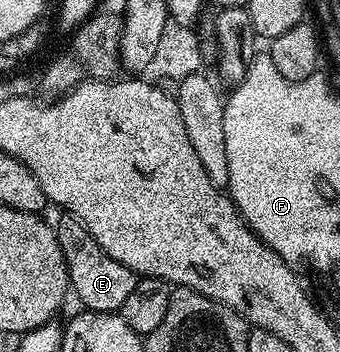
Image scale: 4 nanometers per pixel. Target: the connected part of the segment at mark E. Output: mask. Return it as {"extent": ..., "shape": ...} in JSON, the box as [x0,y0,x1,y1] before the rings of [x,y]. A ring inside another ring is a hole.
{"extent":[55,216,138,312],"shape":[[[61,216],[58,222],[55,222],[59,248],[63,252],[63,260],[67,264],[69,273],[69,285],[72,293],[77,294],[77,298],[82,302],[85,310],[98,310],[99,312],[117,312],[120,311],[123,300],[131,296],[131,291],[135,288],[138,275],[133,273],[131,268],[119,264],[103,248],[99,248],[97,239],[79,224],[79,220],[68,216]]]}

